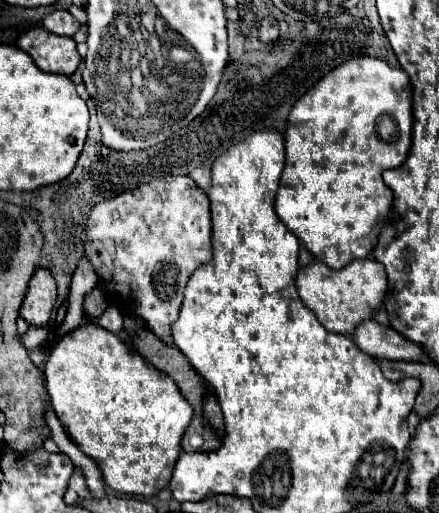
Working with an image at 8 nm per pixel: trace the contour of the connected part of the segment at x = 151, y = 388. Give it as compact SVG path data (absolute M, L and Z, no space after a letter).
M84 323L54 343L44 365L44 377L52 409L78 449L98 463L106 485L118 493L142 497L156 495L168 485L174 463L182 453L182 435L192 423L192 405L186 403L178 385L166 373L152 367L116 333Z

